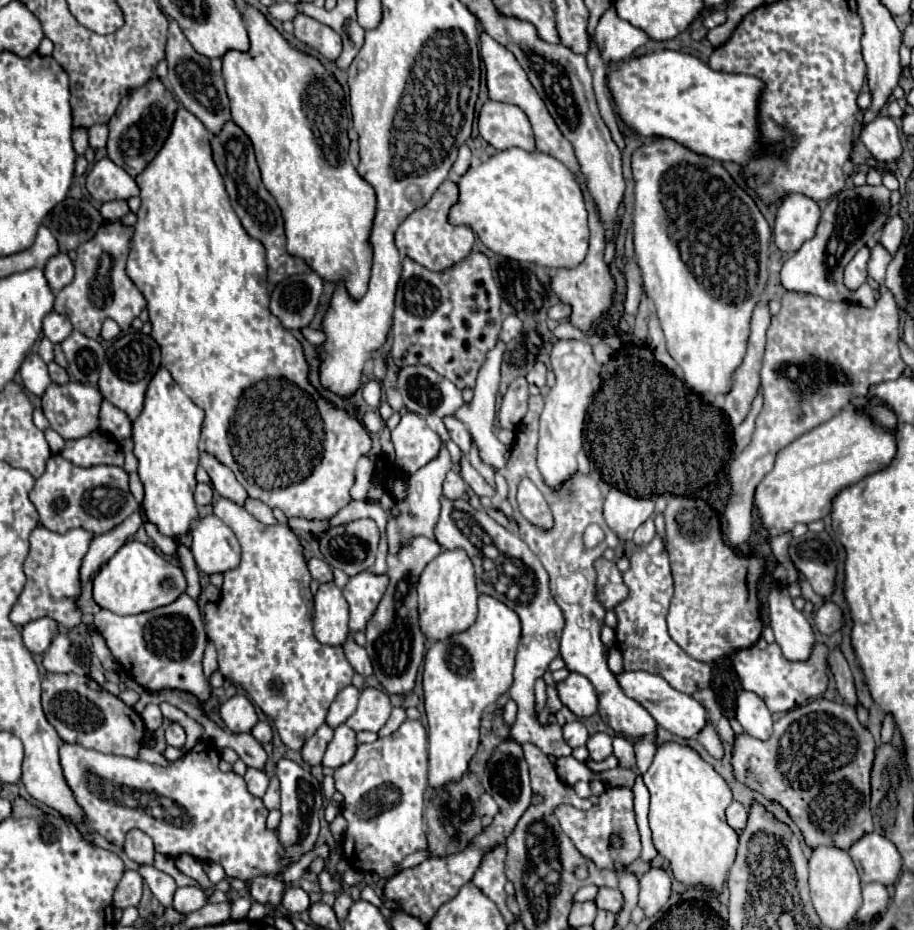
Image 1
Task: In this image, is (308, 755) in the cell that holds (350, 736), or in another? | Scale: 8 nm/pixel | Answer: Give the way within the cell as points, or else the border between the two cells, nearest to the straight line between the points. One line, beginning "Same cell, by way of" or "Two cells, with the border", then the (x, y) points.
Two cells, with the border (322, 764), (324, 753), (326, 752), (327, 746), (330, 744), (330, 741), (333, 739), (335, 730)

